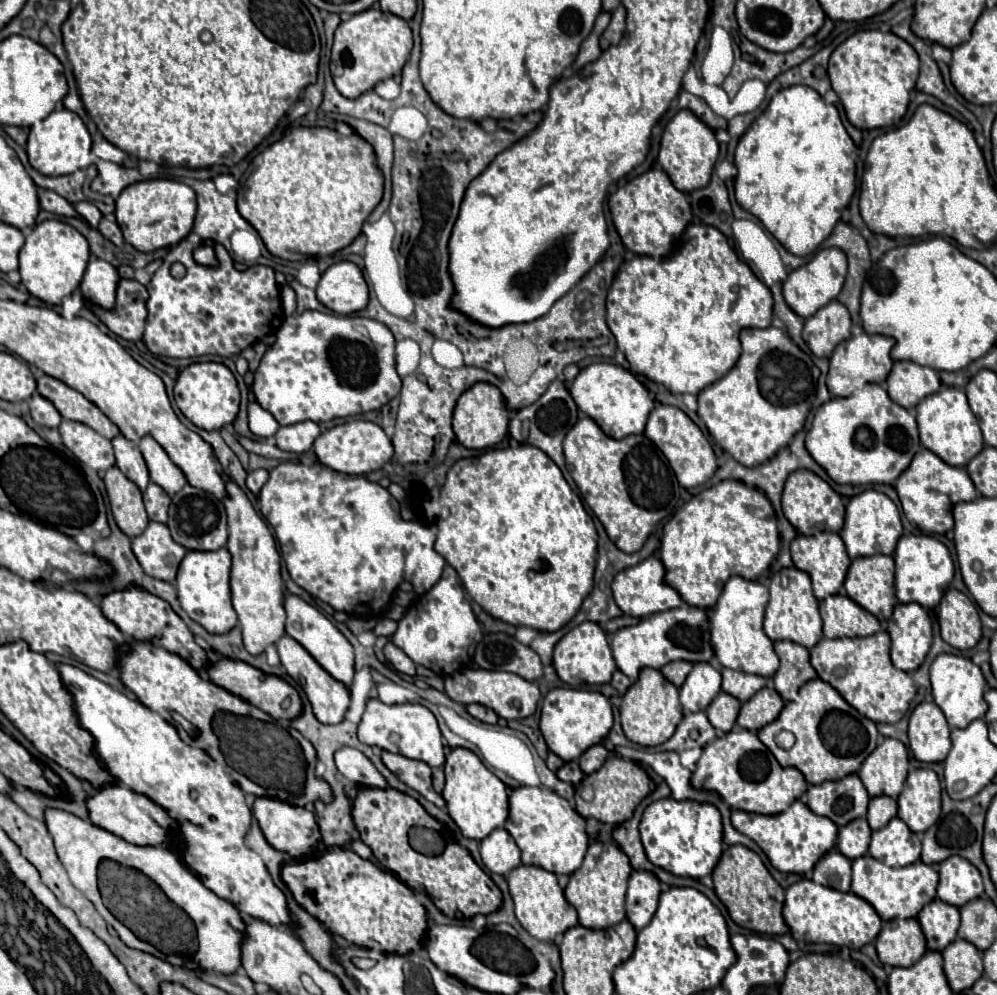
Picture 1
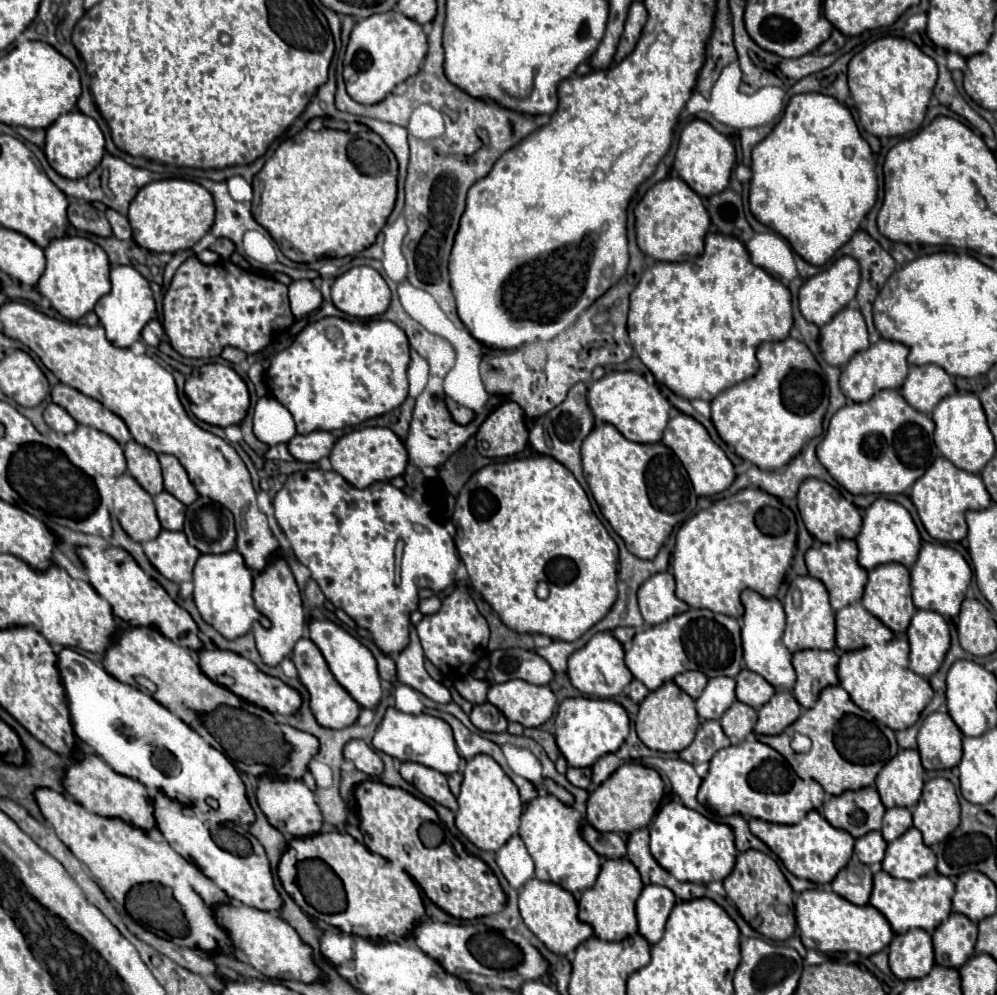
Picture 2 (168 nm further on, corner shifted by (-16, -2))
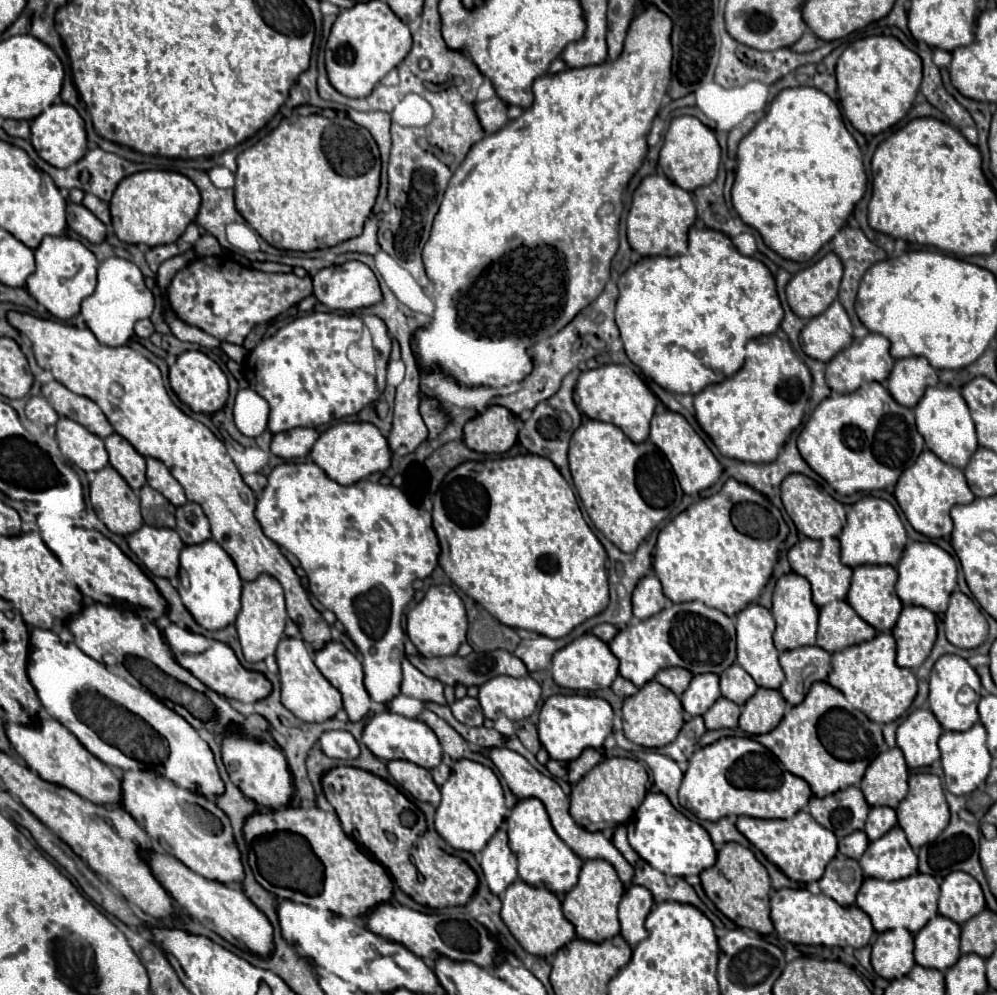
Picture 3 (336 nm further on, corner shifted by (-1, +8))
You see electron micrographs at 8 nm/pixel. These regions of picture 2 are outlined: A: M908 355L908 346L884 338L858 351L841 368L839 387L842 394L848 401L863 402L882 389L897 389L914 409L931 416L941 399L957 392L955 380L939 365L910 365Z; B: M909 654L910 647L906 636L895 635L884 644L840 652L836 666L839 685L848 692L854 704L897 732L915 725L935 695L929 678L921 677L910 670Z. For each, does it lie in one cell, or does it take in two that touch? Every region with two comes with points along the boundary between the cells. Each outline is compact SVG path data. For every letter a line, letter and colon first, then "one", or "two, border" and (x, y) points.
A: two, border (910, 365), (905, 377), (900, 389)
B: one

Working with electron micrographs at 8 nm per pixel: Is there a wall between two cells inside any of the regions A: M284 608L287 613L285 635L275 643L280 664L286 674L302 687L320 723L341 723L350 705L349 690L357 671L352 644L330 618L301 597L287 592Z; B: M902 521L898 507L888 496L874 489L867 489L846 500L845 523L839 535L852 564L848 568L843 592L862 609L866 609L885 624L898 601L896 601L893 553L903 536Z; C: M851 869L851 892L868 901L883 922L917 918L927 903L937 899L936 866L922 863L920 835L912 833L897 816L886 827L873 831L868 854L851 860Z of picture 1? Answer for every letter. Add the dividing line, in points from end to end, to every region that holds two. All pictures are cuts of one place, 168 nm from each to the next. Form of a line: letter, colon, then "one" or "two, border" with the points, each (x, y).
A: two, border (285, 634), (291, 636), (348, 690)
B: two, border (892, 556), (876, 553), (870, 556), (859, 556), (852, 560)
C: two, border (868, 854), (889, 866), (904, 866), (918, 859), (920, 860)

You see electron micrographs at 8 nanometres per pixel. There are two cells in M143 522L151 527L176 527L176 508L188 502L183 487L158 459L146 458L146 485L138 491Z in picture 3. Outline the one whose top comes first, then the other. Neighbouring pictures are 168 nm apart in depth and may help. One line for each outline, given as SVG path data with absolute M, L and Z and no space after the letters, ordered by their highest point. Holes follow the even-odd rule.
M146 458L146 484L159 491L175 508L188 502L183 487L158 459Z
M146 484L138 491L138 496L144 524L169 529L176 527L176 508L159 491Z

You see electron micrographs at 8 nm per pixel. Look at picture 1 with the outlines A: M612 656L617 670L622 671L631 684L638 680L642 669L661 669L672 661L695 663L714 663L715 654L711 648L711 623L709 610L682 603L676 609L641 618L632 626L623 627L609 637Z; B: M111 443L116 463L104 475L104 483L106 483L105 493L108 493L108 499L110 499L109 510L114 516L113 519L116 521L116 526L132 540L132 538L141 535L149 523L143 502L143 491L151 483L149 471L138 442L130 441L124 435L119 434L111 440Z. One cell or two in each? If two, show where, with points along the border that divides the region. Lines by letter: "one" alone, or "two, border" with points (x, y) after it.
A: one
B: two, border (115, 466), (129, 478), (142, 492)

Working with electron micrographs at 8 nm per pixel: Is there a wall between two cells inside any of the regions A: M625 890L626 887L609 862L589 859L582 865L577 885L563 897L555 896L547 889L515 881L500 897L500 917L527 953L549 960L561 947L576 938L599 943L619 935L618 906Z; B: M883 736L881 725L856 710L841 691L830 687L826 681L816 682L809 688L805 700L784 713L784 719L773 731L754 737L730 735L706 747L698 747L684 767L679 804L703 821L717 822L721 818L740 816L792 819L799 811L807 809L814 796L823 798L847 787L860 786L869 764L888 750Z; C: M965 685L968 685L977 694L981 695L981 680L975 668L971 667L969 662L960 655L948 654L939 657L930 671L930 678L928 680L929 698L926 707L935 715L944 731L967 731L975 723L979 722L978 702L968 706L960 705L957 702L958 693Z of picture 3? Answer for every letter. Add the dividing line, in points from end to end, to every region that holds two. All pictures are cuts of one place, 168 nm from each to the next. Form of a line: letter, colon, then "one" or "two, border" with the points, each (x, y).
A: two, border (561, 897), (562, 914), (572, 925), (576, 937)
B: two, border (752, 737), (768, 748), (787, 770), (792, 774), (800, 776), (814, 795)
C: one

